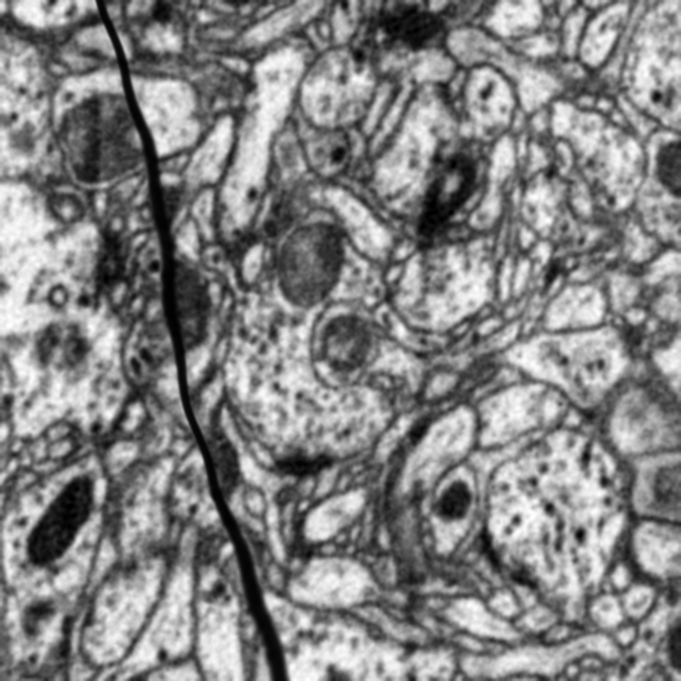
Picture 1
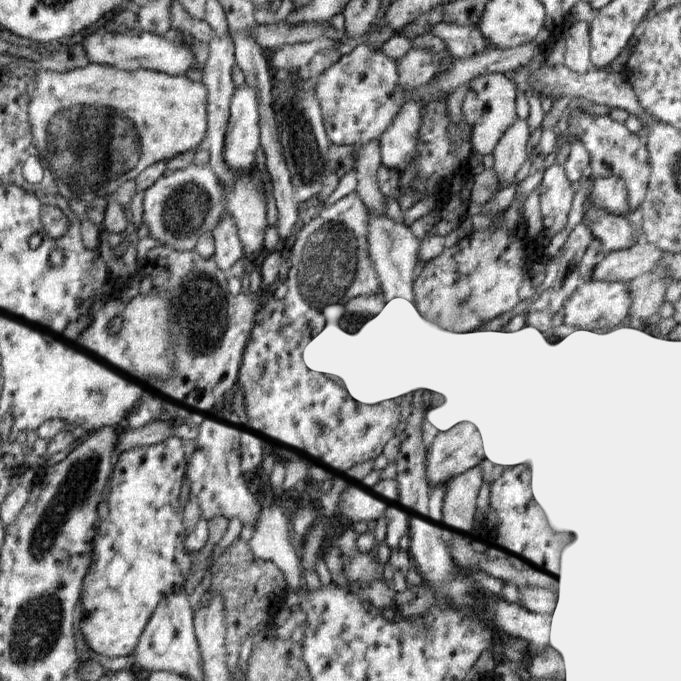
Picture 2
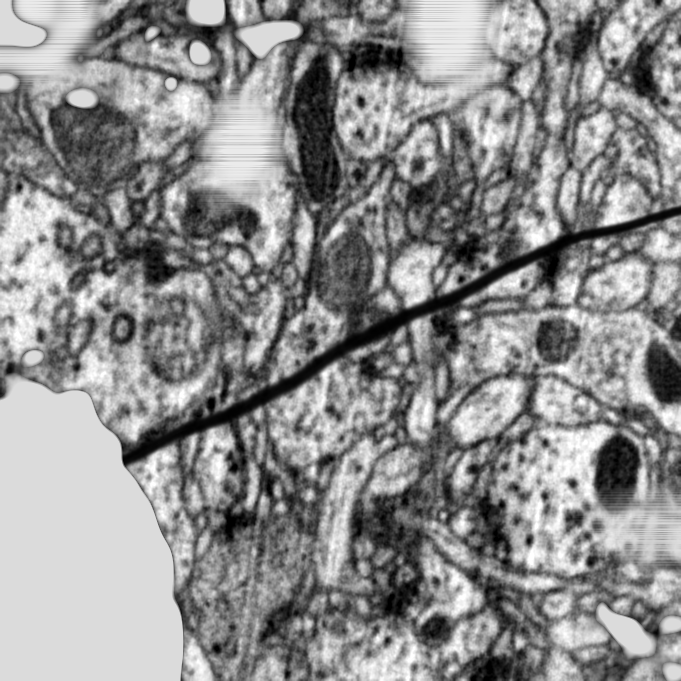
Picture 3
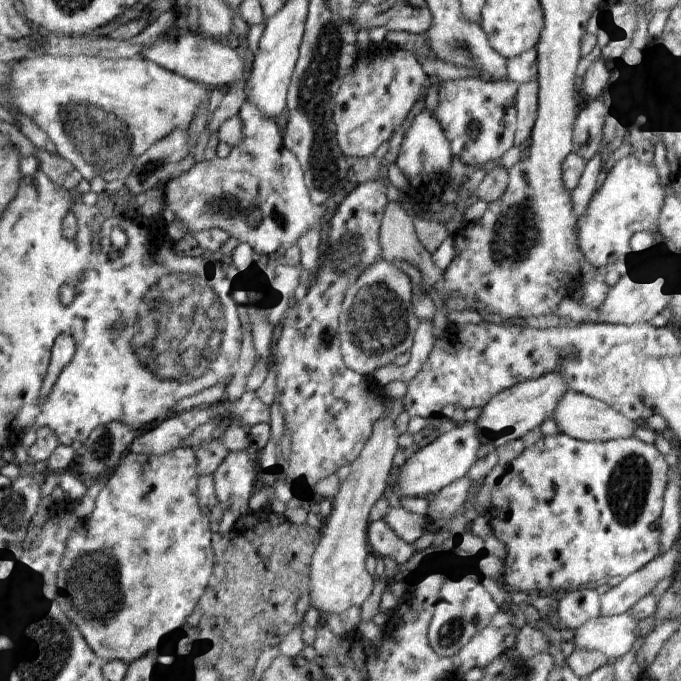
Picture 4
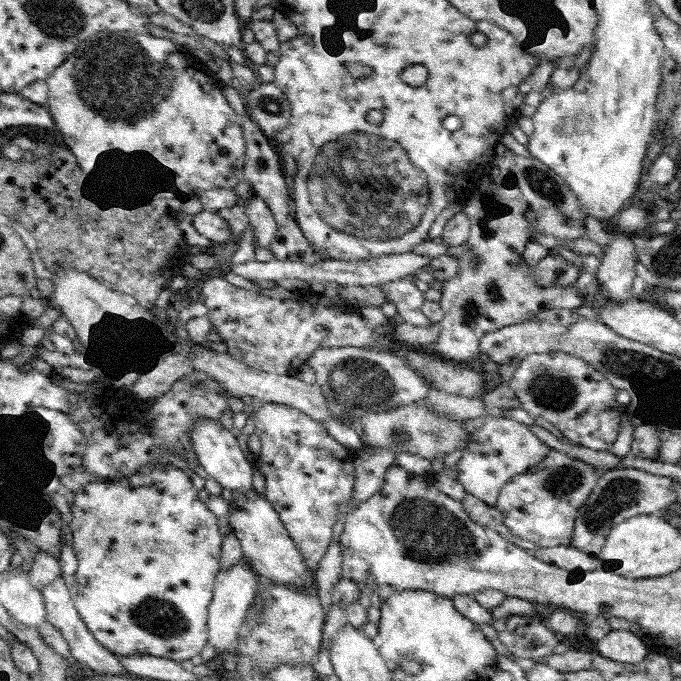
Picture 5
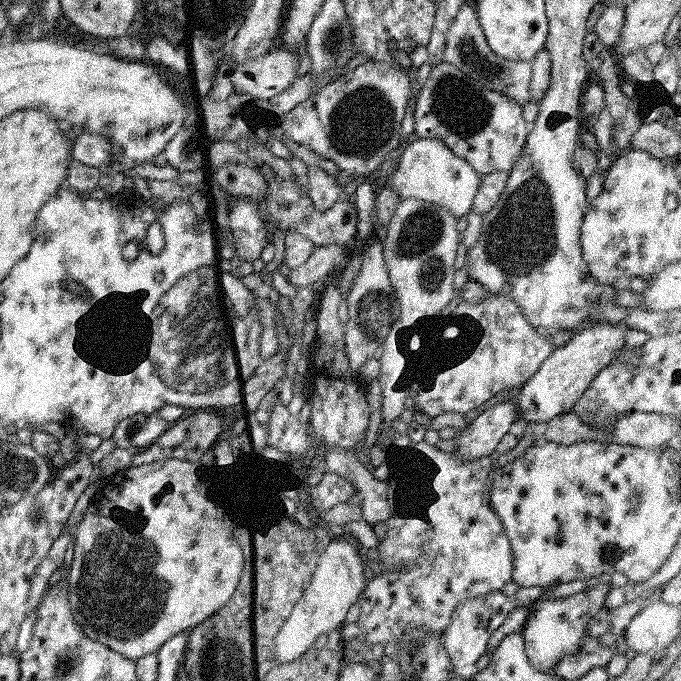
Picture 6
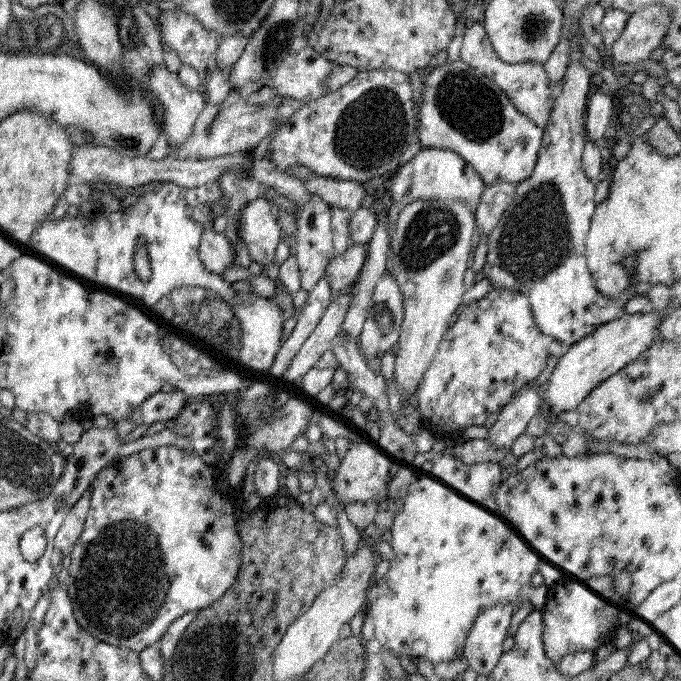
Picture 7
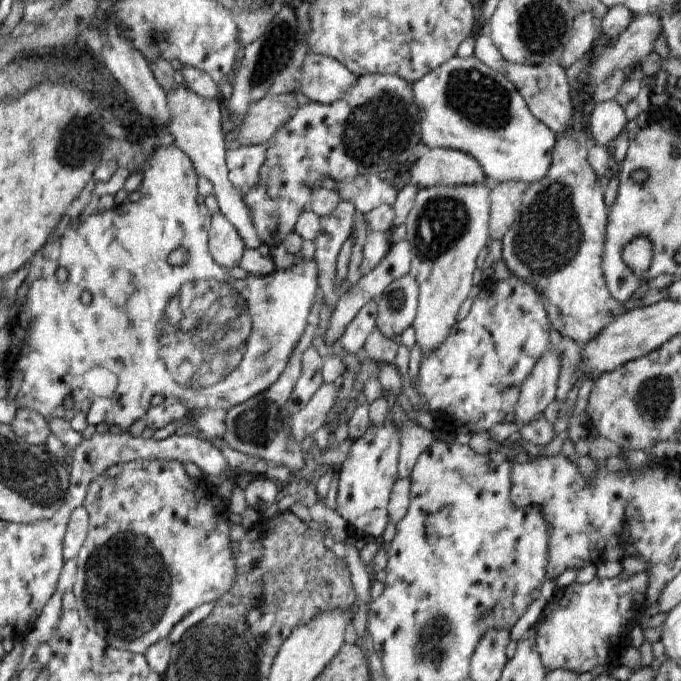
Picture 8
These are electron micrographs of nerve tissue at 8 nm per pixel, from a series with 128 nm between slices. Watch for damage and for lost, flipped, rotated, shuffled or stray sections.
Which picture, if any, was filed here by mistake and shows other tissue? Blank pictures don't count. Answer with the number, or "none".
none

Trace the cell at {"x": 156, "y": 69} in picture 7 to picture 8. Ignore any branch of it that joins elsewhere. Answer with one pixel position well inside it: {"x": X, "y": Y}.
{"x": 196, "y": 123}

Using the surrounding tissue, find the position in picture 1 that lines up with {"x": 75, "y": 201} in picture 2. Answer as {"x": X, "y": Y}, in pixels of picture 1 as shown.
{"x": 92, "y": 189}

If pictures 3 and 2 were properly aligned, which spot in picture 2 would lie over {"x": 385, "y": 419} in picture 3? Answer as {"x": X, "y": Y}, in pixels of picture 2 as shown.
{"x": 384, "y": 443}

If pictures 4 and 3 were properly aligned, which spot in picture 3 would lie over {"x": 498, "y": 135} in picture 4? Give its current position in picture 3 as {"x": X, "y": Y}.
{"x": 503, "y": 149}

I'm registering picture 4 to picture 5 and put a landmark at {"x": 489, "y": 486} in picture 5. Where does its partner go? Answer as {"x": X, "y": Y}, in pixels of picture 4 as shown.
{"x": 469, "y": 177}

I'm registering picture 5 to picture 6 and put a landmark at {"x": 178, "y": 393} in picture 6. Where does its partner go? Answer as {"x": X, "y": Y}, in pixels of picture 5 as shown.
{"x": 306, "y": 164}

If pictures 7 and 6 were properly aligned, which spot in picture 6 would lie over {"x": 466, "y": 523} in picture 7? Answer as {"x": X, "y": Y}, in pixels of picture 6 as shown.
{"x": 452, "y": 534}

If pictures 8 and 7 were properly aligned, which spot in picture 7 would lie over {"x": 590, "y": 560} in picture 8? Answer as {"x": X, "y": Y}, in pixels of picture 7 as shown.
{"x": 584, "y": 570}

